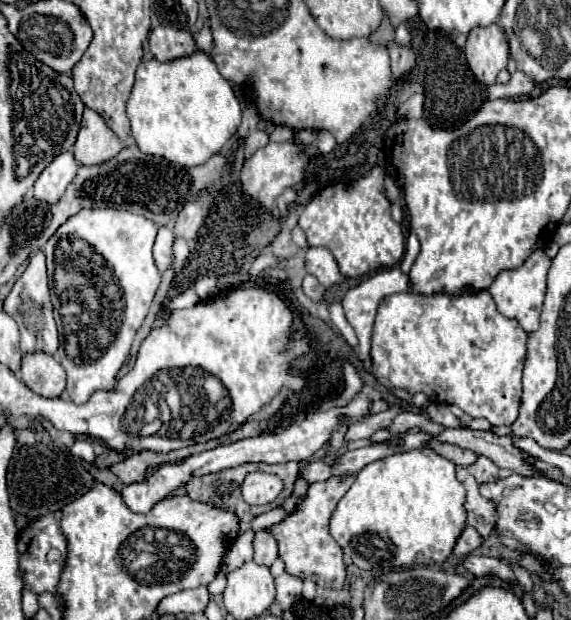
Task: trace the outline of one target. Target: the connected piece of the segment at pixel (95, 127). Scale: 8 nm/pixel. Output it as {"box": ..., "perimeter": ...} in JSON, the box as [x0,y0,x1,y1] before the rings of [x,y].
{"box":[72,111,124,165],"perimeter":[[[84,111],[84,119],[78,131],[78,139],[72,147],[74,157],[82,165],[100,165],[116,157],[124,149],[124,143],[104,123],[104,119],[92,111]]]}

